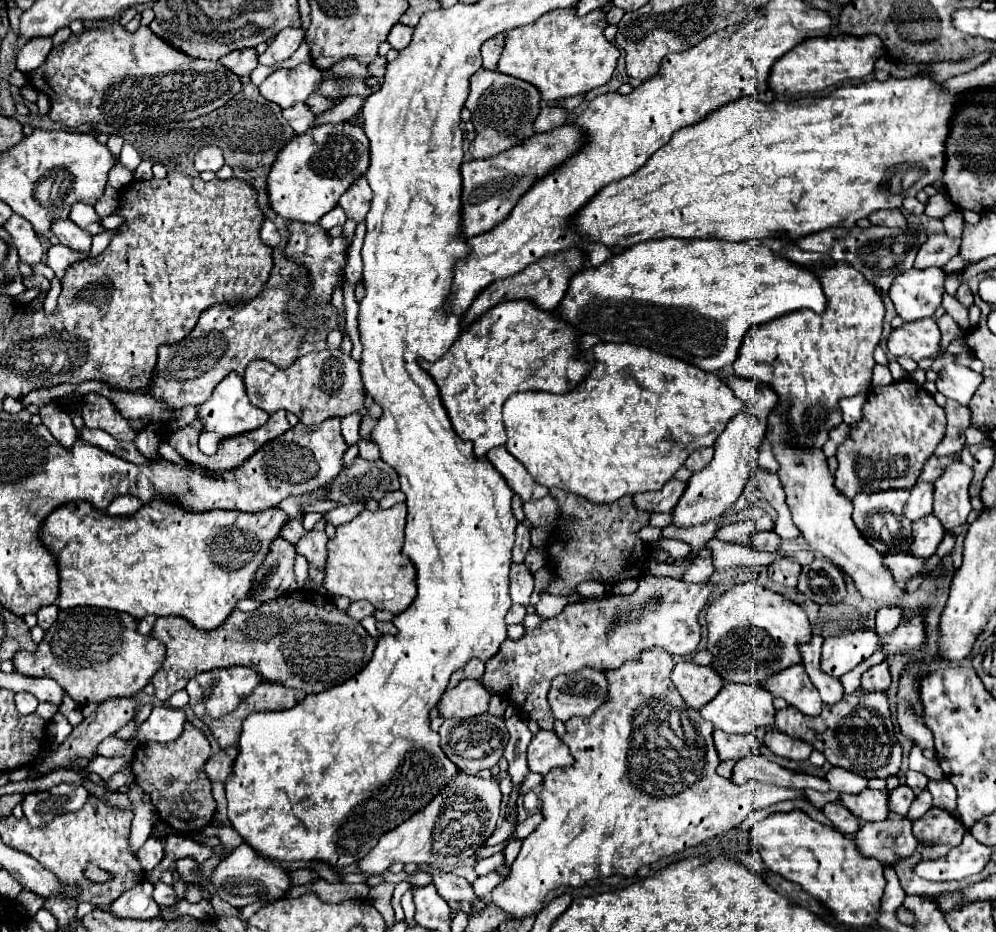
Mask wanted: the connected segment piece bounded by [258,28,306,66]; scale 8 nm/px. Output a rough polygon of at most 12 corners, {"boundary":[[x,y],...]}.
{"boundary":[[284,28],[258,58],[272,66],[304,42],[304,28]]}

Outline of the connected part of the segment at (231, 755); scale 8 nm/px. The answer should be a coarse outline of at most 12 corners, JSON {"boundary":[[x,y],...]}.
{"boundary":[[230,746],[210,756],[208,778],[224,782],[238,748]]}

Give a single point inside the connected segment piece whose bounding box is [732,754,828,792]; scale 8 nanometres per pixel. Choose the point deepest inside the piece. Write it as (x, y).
(756, 767)

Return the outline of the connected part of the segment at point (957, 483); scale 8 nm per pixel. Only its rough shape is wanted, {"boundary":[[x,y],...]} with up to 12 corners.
{"boundary":[[950,462],[934,482],[934,516],[946,530],[970,514],[972,468]]}

